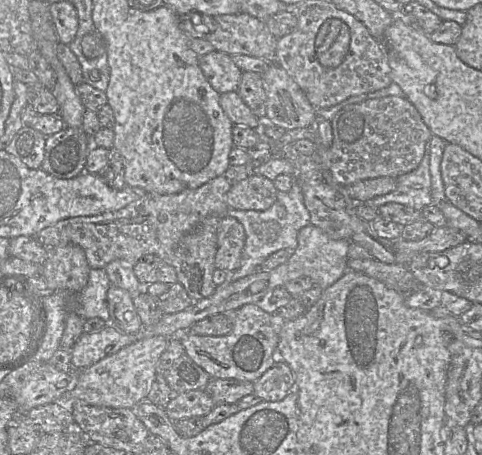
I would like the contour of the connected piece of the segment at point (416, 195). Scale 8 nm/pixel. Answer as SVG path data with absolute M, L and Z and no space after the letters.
M429 144L427 150L416 169L413 171L403 174L396 178L396 188L385 195L377 196L373 199L365 201L368 205L378 208L388 203L398 203L415 210L422 210L424 207L432 204L431 198L431 175L429 171L430 153Z

